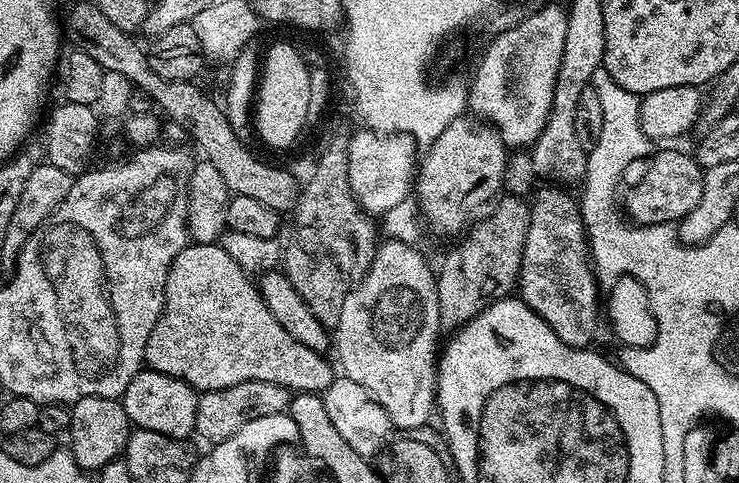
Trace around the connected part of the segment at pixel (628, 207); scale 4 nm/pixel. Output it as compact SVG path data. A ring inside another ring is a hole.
M672 146L665 148L668 148L665 152L657 151L647 161L648 169L641 174L640 181L625 196L623 193L622 208L632 224L675 225L683 216L690 214L702 198L705 169L701 168L695 155L675 152Z

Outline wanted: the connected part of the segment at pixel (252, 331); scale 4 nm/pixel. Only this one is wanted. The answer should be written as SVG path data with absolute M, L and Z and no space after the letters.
M192 242L180 251L178 258L174 258L174 262L168 271L166 290L164 291L164 309L154 326L149 342L146 343L144 363L153 372L170 374L170 378L178 378L182 382L186 382L191 388L195 388L197 393L222 390L226 386L238 386L238 382L274 382L278 386L288 389L289 393L292 394L298 392L323 394L331 386L334 379L334 368L332 372L331 366L328 365L328 358L327 355L310 350L310 346L302 346L302 342L297 342L291 334L286 334L286 330L282 330L278 318L274 318L274 314L270 314L270 310L262 298L259 287L254 283L253 277L244 272L242 266L238 266L238 262L234 262L234 258L230 258L230 254L226 254L223 243L198 244Z

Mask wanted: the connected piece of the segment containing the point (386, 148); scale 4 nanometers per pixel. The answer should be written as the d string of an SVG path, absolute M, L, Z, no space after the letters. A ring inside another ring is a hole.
M359 131L347 137L348 177L352 193L365 213L383 214L394 210L394 206L409 199L413 191L418 171L417 145L411 139L390 132Z

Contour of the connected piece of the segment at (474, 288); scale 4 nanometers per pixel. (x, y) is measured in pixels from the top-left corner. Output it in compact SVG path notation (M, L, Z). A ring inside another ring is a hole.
M504 194L495 201L491 211L484 215L463 233L459 241L461 244L445 254L440 268L438 264L436 293L438 318L443 331L452 332L461 328L495 300L511 296L517 291L523 247L526 246L526 234L530 229L529 201Z

